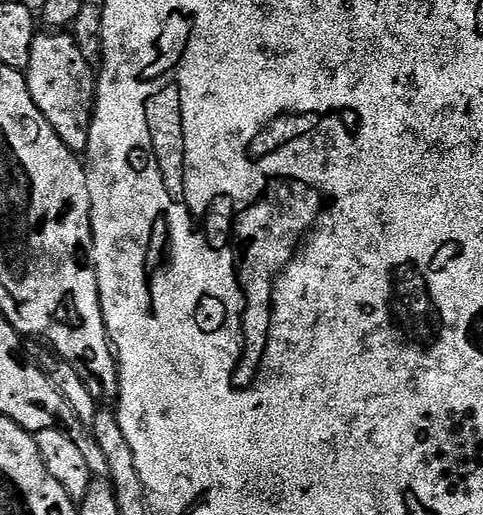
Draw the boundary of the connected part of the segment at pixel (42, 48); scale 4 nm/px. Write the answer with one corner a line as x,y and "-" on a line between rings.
68,33
37,34
26,78
30,97
34,97
34,105
38,105
46,121
50,121
54,133
58,133
58,137
73,153
87,152
92,112
96,109
98,75
82,57
73,36

